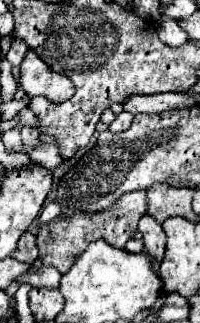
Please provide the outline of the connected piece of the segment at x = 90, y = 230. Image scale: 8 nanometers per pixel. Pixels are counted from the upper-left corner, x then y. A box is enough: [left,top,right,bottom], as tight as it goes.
[37,190,147,272]

